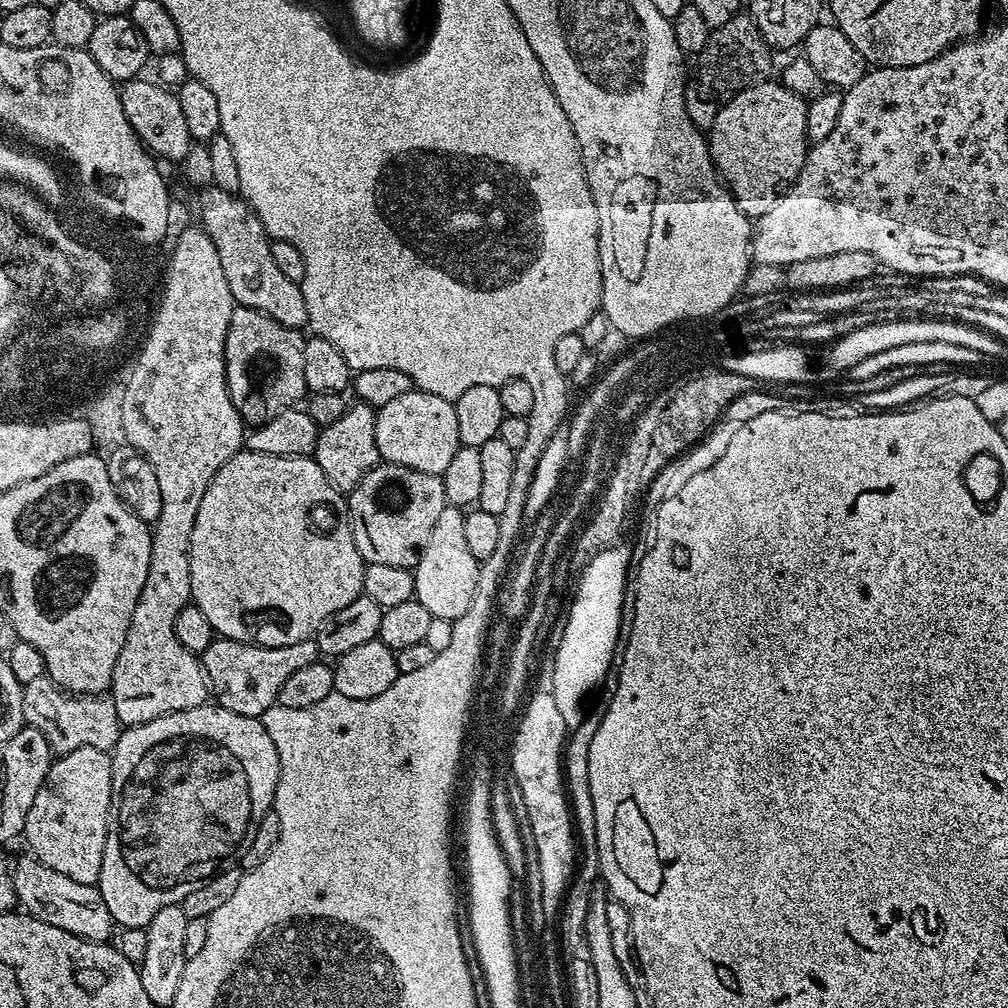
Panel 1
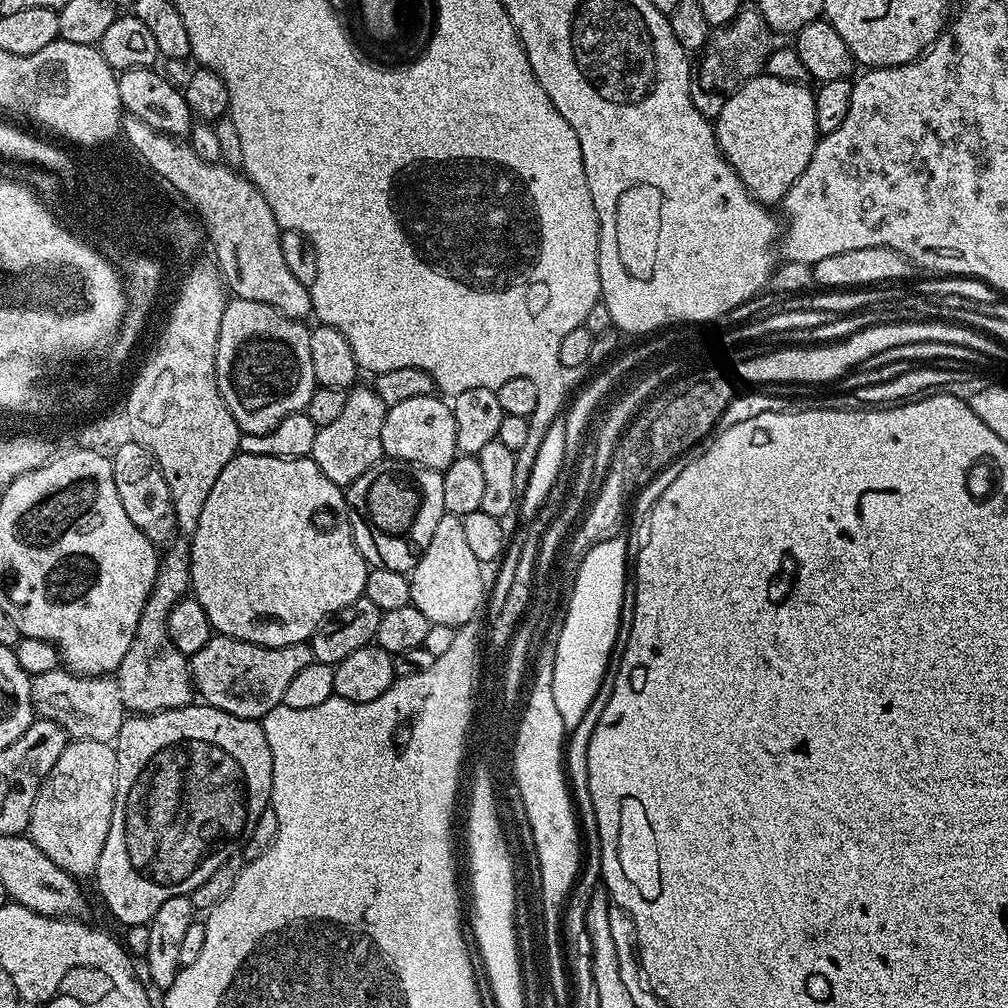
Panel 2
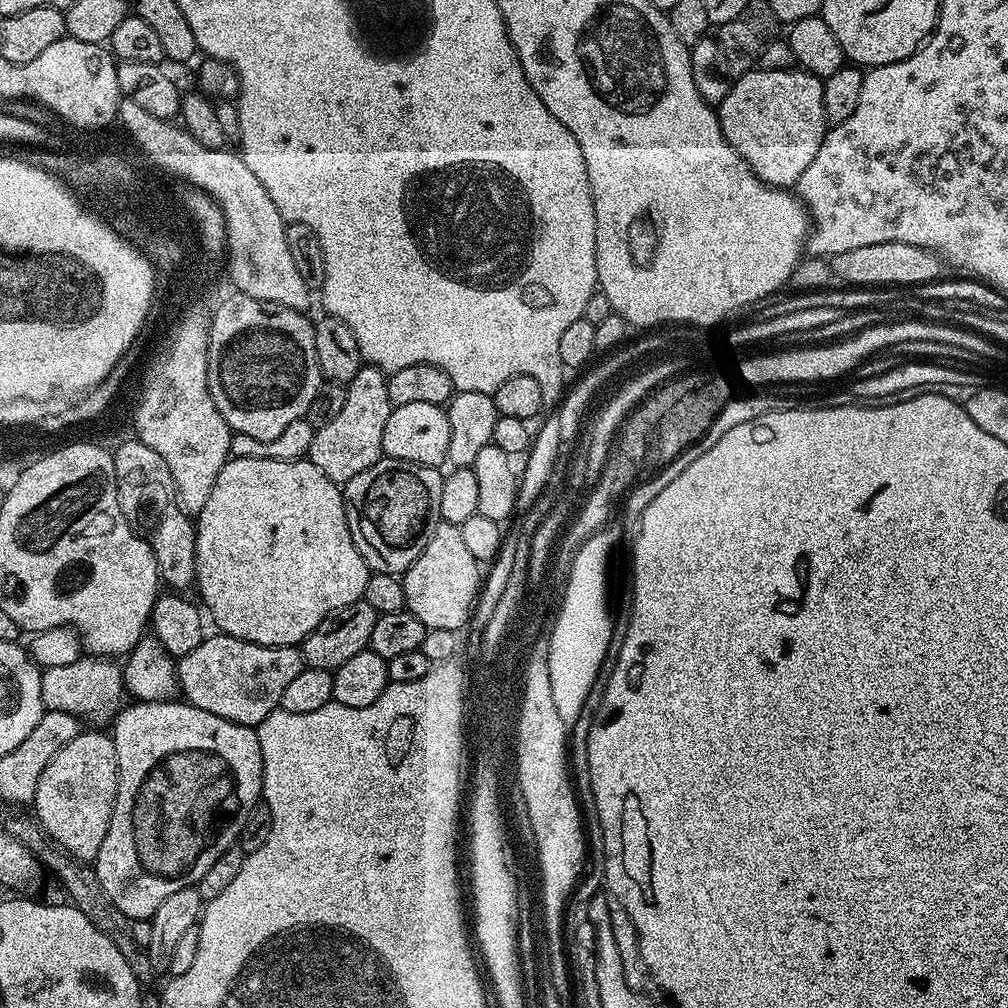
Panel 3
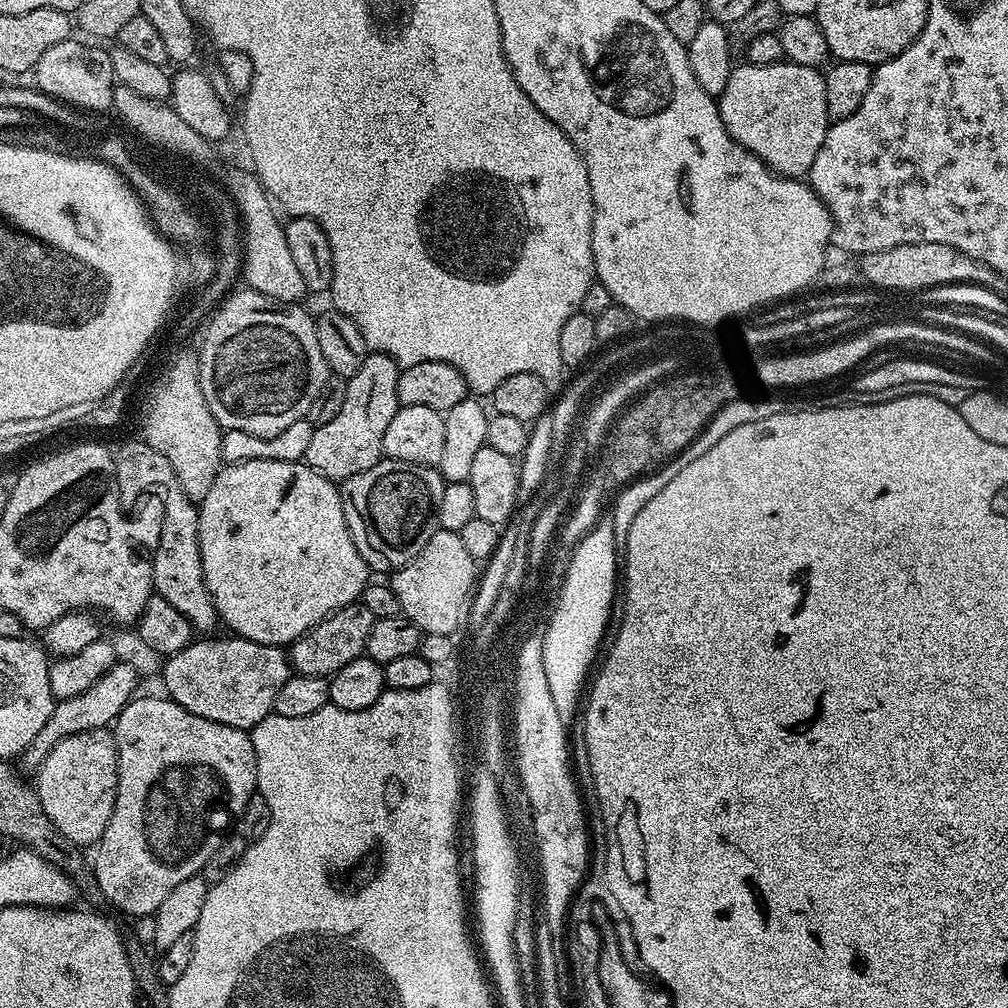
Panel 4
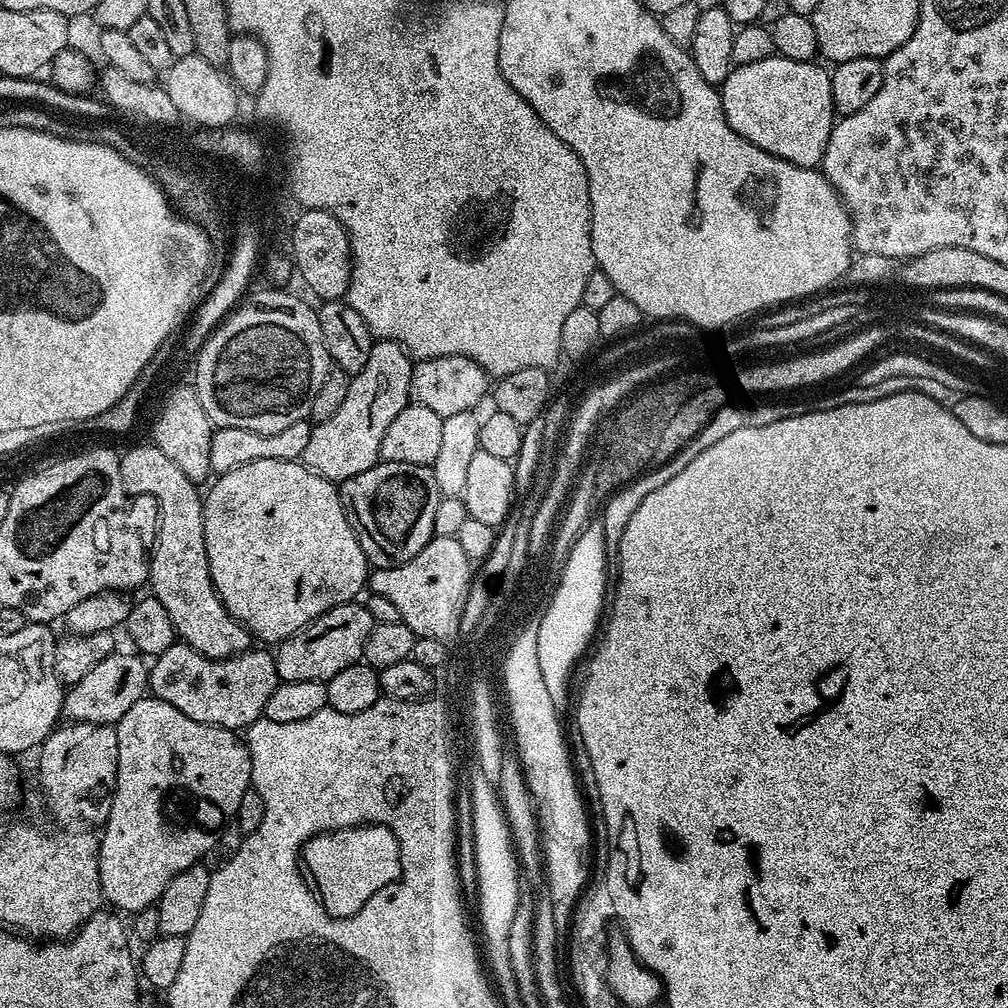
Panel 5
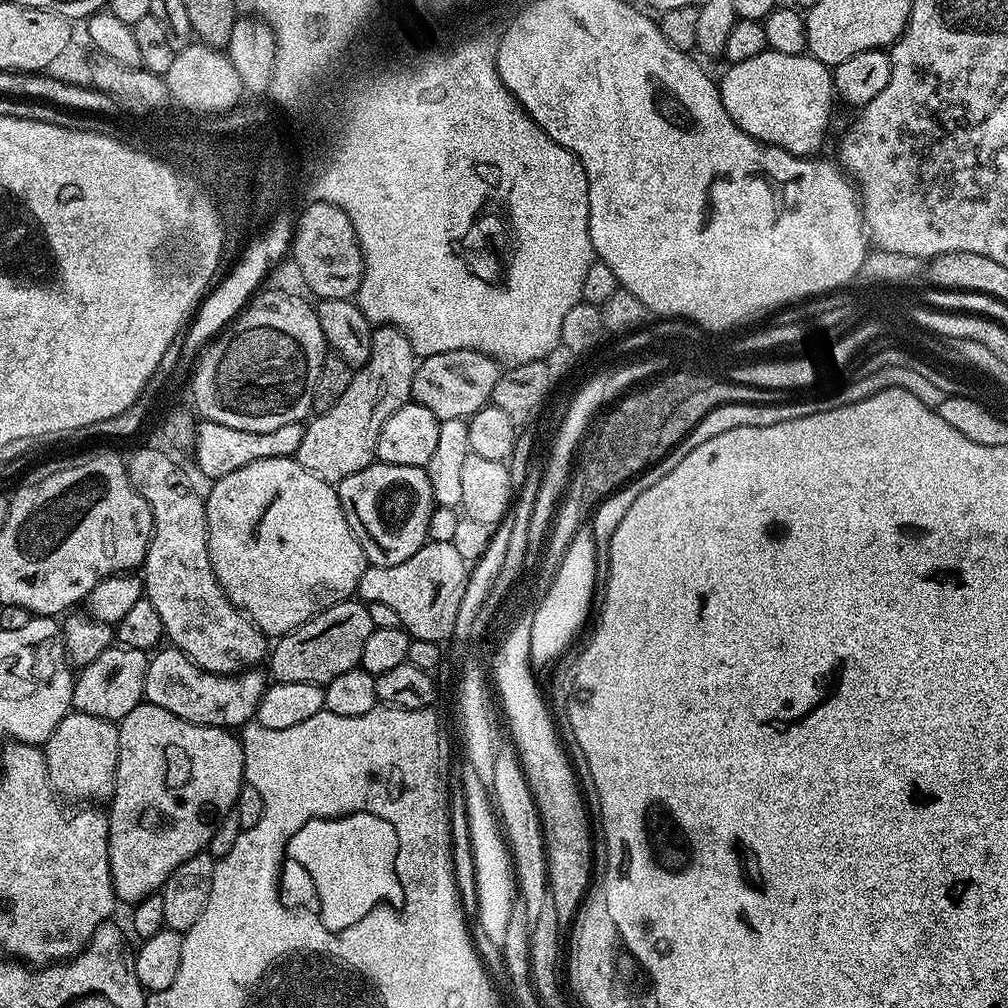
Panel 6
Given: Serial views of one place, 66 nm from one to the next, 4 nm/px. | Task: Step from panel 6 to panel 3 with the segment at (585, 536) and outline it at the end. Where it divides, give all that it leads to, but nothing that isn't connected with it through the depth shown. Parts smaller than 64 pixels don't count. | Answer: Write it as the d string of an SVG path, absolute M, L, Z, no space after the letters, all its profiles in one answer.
M619 525L606 526L592 534L571 559L570 574L565 579L563 593L554 618L554 630L550 636L548 666L550 666L550 686L553 691L554 706L557 707L558 718L566 728L575 727L580 716L584 714L586 700L598 676L602 662L608 652L612 636L612 624L608 614L608 562L622 537Z

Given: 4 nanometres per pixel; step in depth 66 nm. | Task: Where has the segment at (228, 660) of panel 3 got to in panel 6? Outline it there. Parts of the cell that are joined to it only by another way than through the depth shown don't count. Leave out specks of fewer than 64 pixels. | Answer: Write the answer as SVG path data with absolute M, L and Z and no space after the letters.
M171 646L161 647L155 655L149 659L146 670L144 700L147 703L162 706L162 710L170 710L170 714L191 724L229 730L239 729L255 717L256 707L266 687L265 673L259 667L234 676L219 676L202 670L186 654Z

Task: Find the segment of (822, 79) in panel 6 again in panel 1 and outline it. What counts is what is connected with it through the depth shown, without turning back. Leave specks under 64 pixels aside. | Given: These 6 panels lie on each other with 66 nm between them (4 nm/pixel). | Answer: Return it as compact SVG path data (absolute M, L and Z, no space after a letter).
M779 82L752 84L717 107L714 126L706 132L708 149L721 181L736 200L738 210L748 217L758 218L762 214L770 214L770 210L778 206L778 202L798 178L810 147L806 134L807 109L807 103L801 96L790 94L790 90L786 90L786 86Z

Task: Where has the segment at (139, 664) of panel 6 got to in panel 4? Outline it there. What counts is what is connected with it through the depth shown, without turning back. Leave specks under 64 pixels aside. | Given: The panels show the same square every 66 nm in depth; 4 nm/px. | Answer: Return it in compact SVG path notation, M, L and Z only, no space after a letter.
M117 662L113 668L106 670L106 674L102 674L98 682L94 682L94 686L90 686L90 690L74 698L56 700L50 718L46 718L46 726L38 730L38 738L34 738L34 742L30 742L30 746L22 753L25 766L32 768L31 770L39 769L46 754L50 754L50 750L54 750L54 746L62 742L62 738L70 738L70 734L82 734L95 728L108 728L120 717L120 711L130 703L137 692L135 666Z

